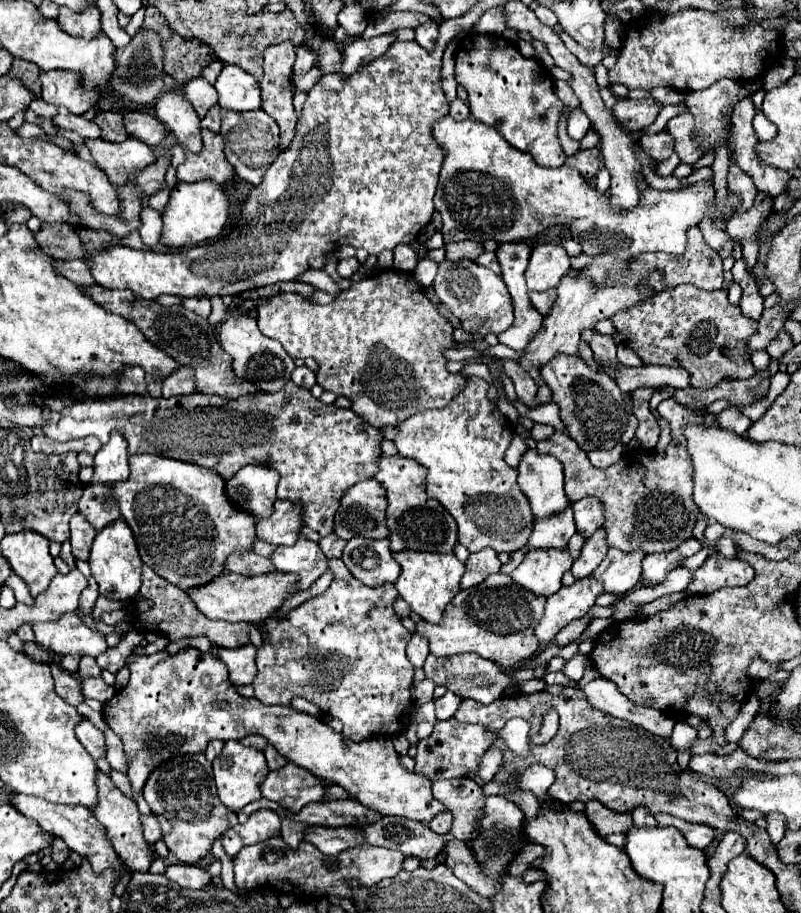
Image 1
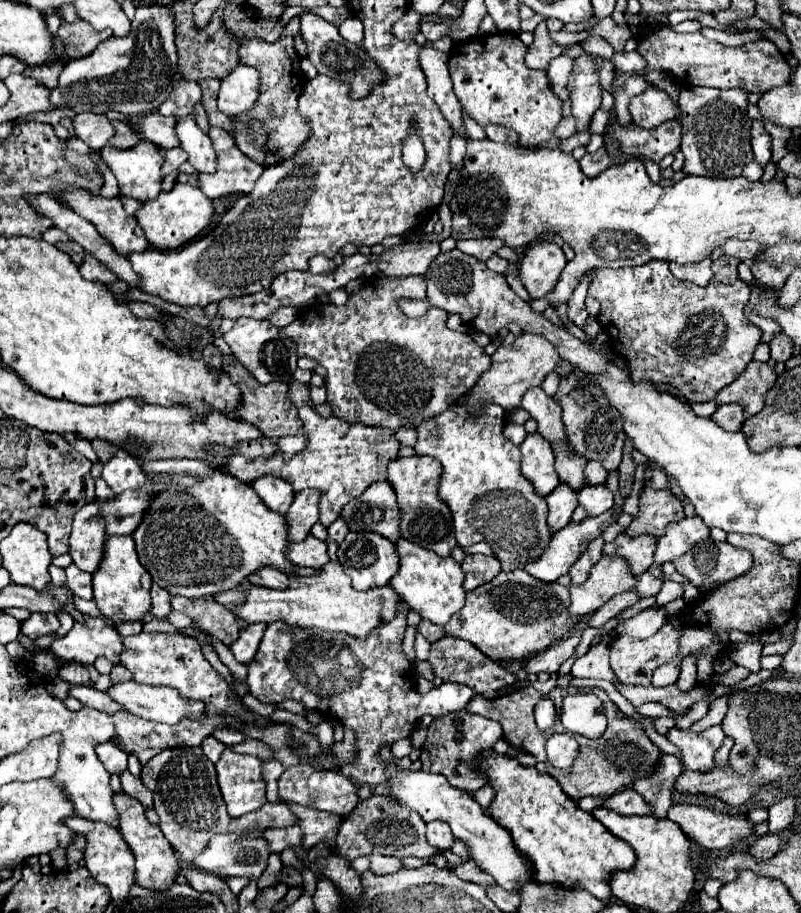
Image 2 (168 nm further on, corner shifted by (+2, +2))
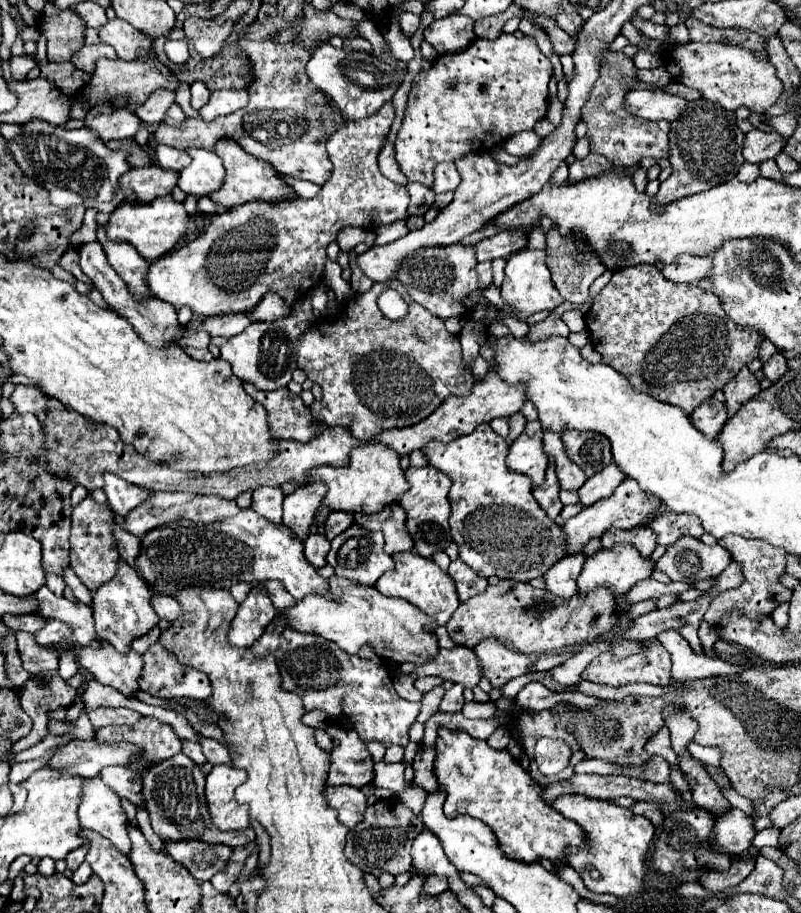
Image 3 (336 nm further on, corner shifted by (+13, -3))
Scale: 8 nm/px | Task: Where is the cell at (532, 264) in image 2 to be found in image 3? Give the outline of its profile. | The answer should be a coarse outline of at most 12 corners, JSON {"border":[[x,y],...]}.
{"border":[[541,249],[507,261],[501,297],[521,319],[563,303]]}

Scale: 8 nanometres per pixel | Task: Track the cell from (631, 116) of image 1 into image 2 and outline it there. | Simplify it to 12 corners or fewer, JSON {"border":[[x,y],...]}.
{"border":[[656,86],[634,96],[632,122],[654,128],[674,118],[676,102]]}

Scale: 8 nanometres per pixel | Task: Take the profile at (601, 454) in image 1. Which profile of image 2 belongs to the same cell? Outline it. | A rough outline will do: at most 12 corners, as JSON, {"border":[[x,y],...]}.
{"border":[[596,460],[586,466],[592,484],[606,482],[608,472]]}

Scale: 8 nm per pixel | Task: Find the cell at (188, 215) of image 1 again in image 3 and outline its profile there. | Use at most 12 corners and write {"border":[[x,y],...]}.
{"border":[[173,197],[119,203],[111,241],[147,261],[175,247],[189,215]]}

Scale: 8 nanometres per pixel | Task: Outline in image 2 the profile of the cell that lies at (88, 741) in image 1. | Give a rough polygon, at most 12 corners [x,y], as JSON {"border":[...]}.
{"border":[[112,742],[96,744],[96,754],[110,774],[126,768],[126,752]]}

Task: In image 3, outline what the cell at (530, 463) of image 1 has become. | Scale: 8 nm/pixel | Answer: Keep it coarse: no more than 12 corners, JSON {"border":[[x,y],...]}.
{"border":[[527,421],[509,447],[507,467],[533,485],[545,481],[547,453],[539,421]]}

